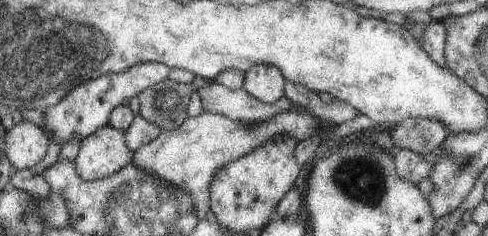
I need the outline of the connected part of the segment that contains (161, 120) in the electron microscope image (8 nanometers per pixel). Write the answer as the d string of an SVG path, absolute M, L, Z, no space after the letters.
M167 78L137 95L139 114L162 131L176 129L188 117L186 112L194 91L192 84L180 84Z

